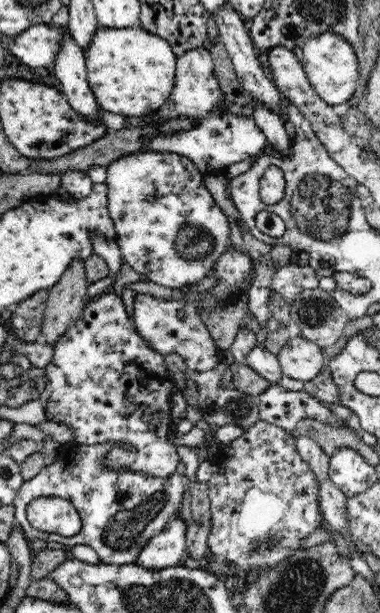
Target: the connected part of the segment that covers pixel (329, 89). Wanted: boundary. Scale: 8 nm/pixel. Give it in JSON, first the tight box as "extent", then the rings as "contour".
{"extent":[300,33,359,105],"contour":[[[325,33],[305,40],[301,49],[303,56],[300,61],[316,94],[328,105],[349,105],[359,78],[359,63],[351,43],[339,35]]]}

